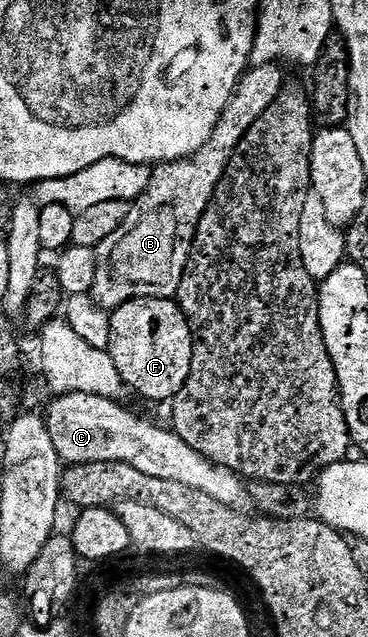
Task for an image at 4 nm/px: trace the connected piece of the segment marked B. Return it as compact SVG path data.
M252 65L239 82L235 95L225 108L213 136L204 144L196 154L190 158L180 158L178 162L164 162L154 167L149 184L140 198L131 203L129 216L125 216L125 224L113 232L113 236L105 236L100 246L94 247L95 252L95 279L89 294L96 306L107 312L114 312L121 304L136 298L136 292L150 292L156 298L174 299L179 292L179 285L183 273L187 271L187 261L191 259L191 245L195 239L195 230L199 227L201 216L207 211L207 206L219 187L219 181L227 170L229 160L241 144L245 132L257 124L257 120L277 100L277 96L285 89L283 74L278 65L269 66Z

